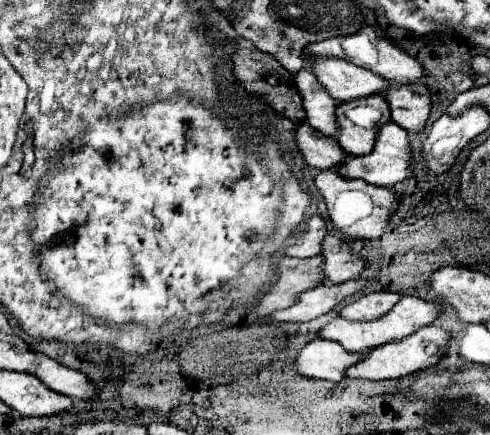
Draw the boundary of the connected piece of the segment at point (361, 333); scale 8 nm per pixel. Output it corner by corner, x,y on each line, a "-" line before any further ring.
402,296
402,300
394,306
394,310
390,310
386,316
382,316
378,320
352,322
352,320
346,320
346,318
338,316
328,326
324,326
318,332
318,336
342,344
348,352
362,352
362,350
370,350
374,346
384,346
386,342
402,340
408,334
412,334
414,330
420,330
422,326
434,324
434,320
440,312
442,312
442,306
438,306
438,302
428,302
428,300
422,300
422,298
416,298
416,296

